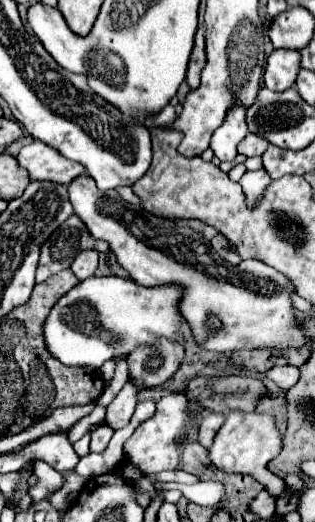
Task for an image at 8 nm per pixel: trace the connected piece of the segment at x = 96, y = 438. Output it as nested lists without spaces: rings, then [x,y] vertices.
[[[109,425],[99,427],[99,429],[91,435],[91,445],[89,445],[91,451],[93,451],[93,453],[101,453],[103,449],[107,449],[107,443],[109,443],[111,435],[113,435],[113,429],[111,429]]]

